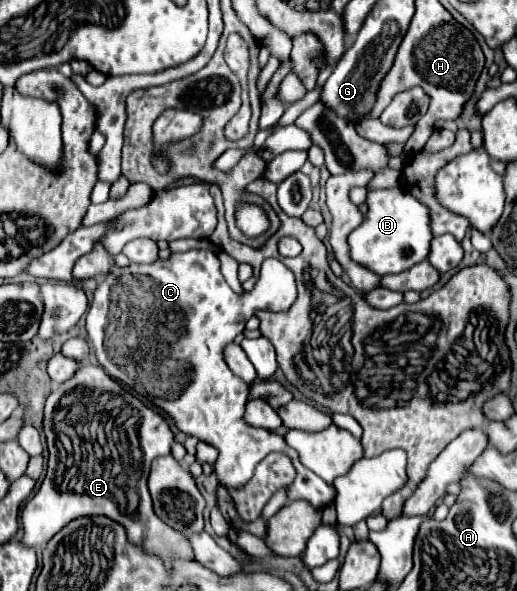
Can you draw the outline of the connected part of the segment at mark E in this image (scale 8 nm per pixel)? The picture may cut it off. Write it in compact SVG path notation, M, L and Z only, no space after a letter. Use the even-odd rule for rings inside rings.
M82 365L70 381L58 385L50 393L46 413L50 413L50 419L44 419L44 435L50 449L48 471L38 493L22 507L24 537L20 543L38 547L76 517L106 515L126 527L132 543L160 553L166 561L174 555L190 559L184 535L154 515L146 487L150 461L170 455L170 445L174 443L166 419L122 389L98 365Z

